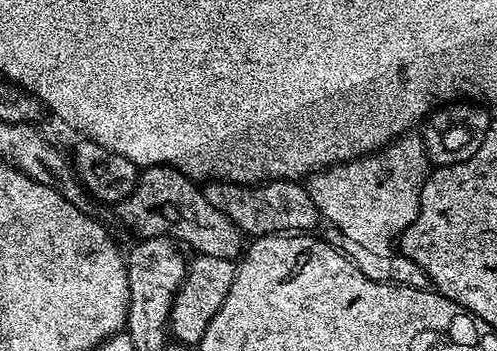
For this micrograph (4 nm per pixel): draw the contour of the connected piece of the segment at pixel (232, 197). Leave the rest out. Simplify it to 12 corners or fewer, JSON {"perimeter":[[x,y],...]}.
{"perimeter":[[225,180],[204,200],[251,239],[304,234],[320,215],[301,181]]}

